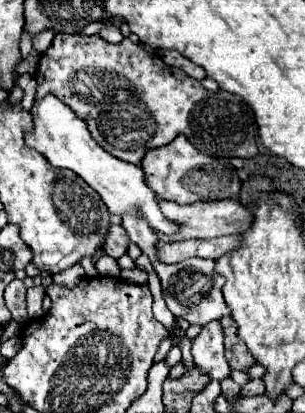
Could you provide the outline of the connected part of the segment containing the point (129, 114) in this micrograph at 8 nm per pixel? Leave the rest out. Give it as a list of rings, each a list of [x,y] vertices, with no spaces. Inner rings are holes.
[[[57,34],[51,46],[43,52],[37,68],[37,92],[35,100],[45,98],[47,94],[57,96],[65,102],[81,120],[87,122],[87,128],[95,142],[111,152],[115,158],[131,164],[141,164],[147,150],[161,148],[175,140],[179,134],[185,134],[189,142],[203,154],[215,158],[255,158],[255,118],[251,108],[235,94],[219,92],[213,94],[201,86],[195,78],[187,76],[179,68],[167,66],[157,54],[147,54],[143,46],[123,38],[119,44],[103,40],[99,34],[93,36],[71,36]]]

